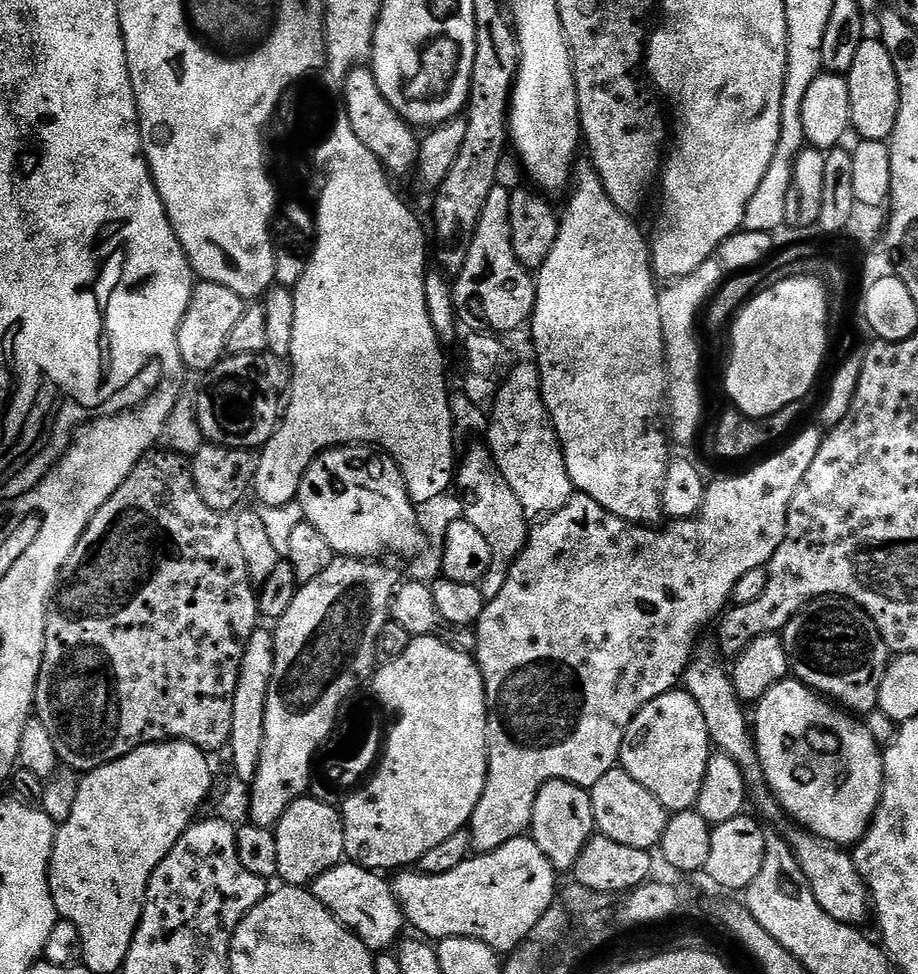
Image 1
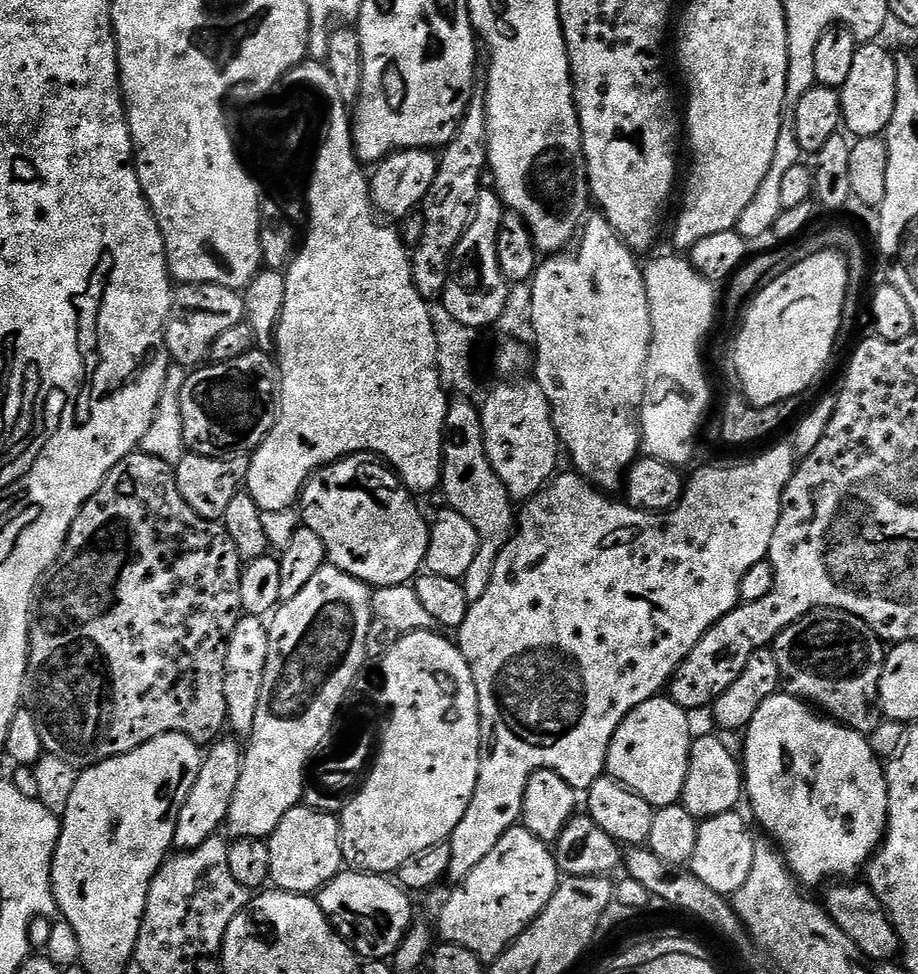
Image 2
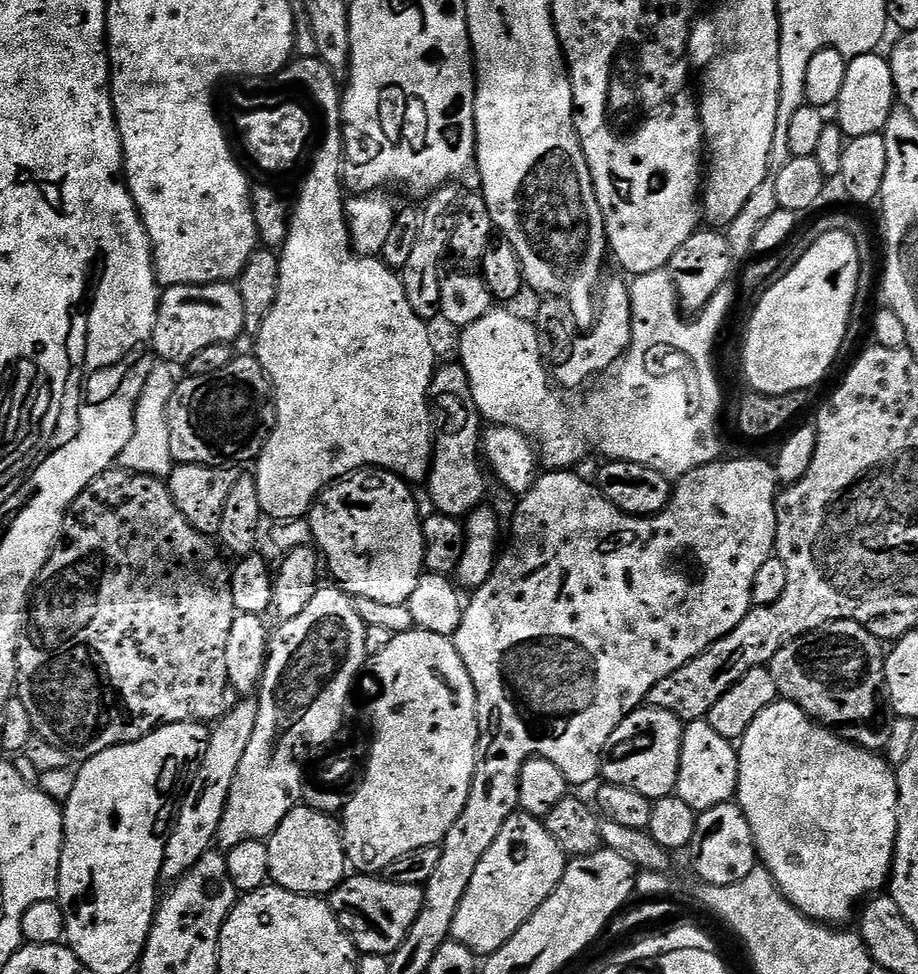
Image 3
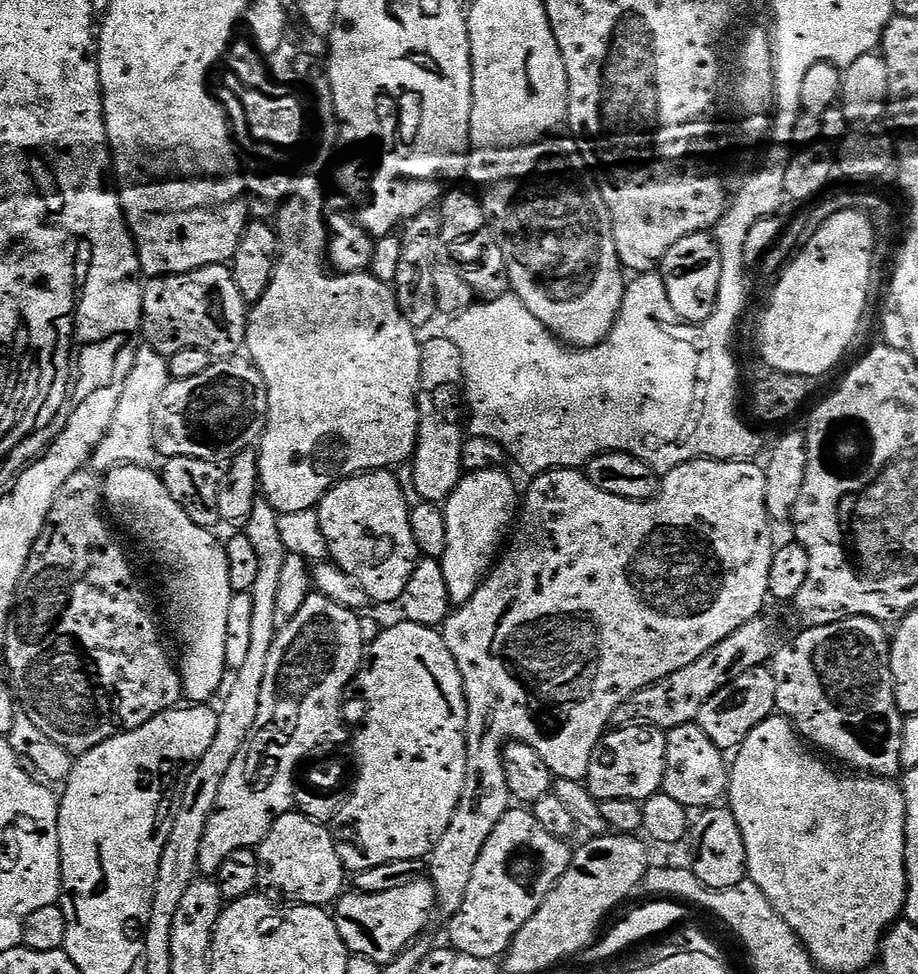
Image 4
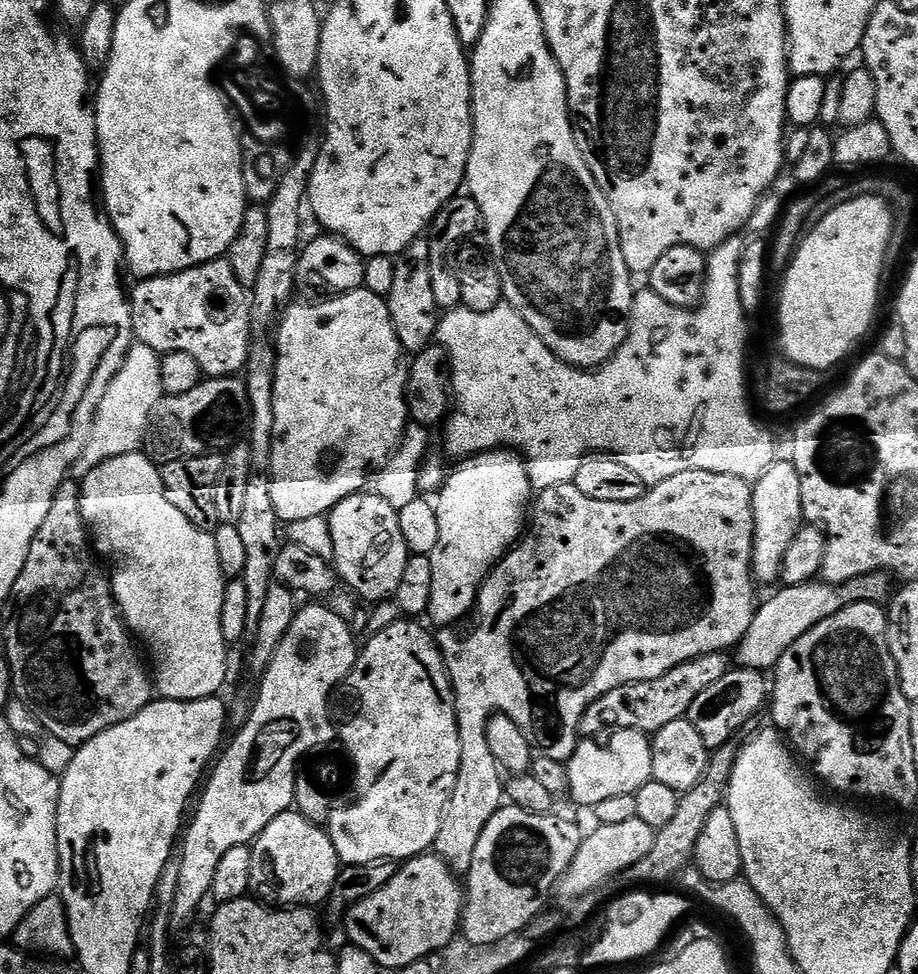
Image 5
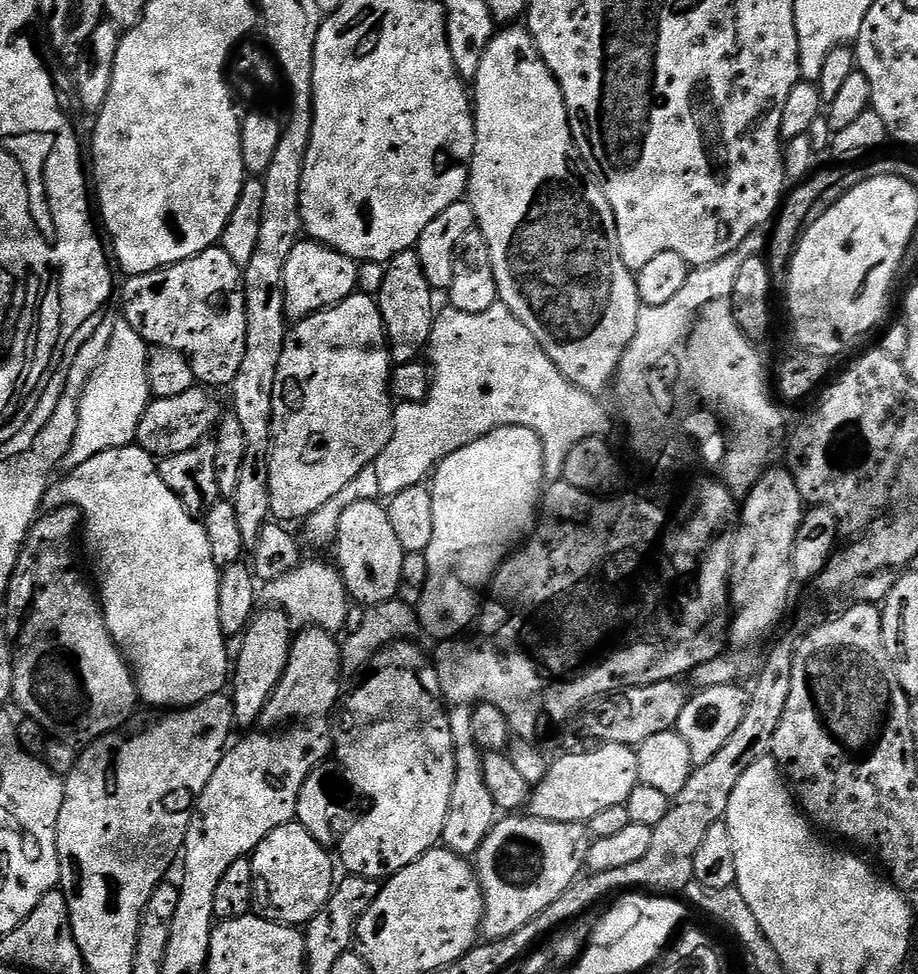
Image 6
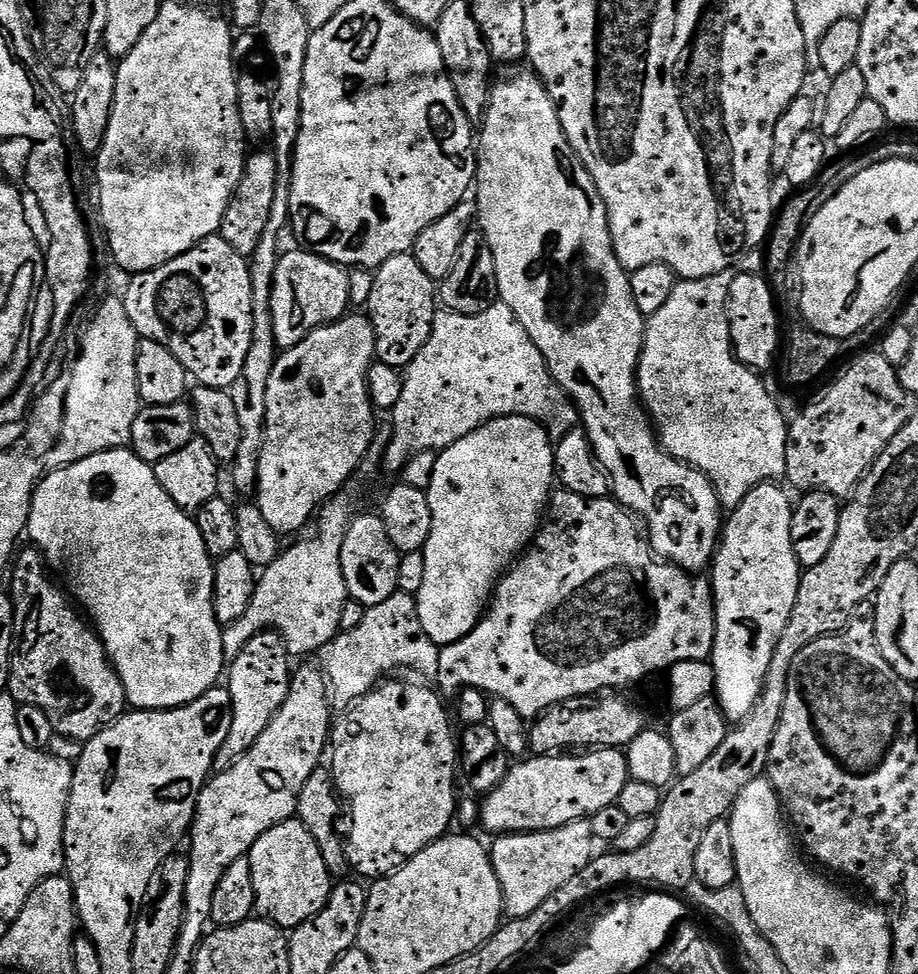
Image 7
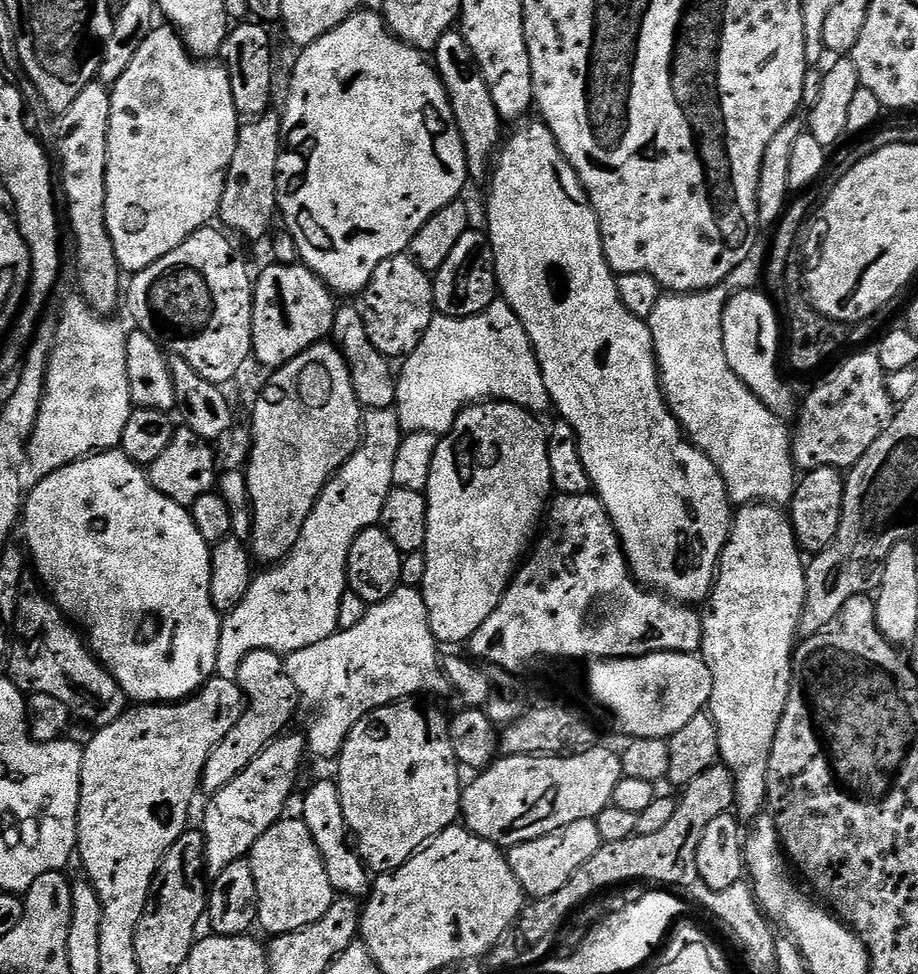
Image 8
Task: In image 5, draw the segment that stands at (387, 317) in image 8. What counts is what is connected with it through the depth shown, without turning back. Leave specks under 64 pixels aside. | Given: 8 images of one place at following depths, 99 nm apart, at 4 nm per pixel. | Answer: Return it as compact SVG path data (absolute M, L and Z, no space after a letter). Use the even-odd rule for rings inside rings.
M421 238L410 242L401 250L400 255L395 257L392 268L392 285L386 291L390 318L394 322L394 330L400 339L400 345L405 353L415 354L433 343L437 335L441 309L434 302L434 290L430 283L430 246L427 239Z

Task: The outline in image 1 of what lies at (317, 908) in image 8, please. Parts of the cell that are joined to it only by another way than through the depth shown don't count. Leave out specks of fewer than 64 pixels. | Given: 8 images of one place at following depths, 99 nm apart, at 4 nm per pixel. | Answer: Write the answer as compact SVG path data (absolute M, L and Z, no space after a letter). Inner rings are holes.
M305 794L284 811L279 824L275 825L278 842L278 870L276 876L288 886L308 886L326 870L345 859L344 855L344 817L339 807L318 802Z

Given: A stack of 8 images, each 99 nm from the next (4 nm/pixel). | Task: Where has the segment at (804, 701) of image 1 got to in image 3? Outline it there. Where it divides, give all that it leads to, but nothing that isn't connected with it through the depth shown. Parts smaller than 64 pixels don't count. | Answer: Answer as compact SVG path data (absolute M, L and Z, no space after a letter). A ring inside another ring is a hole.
M778 698L746 730L746 734L738 742L740 754L740 777L738 778L738 803L746 818L750 822L750 830L754 834L756 843L756 855L759 863L772 875L772 881L780 888L780 892L788 899L801 914L817 924L829 926L844 926L848 919L857 911L858 906L863 905L873 894L879 893L880 888L889 883L892 875L892 859L896 853L896 835L898 834L898 782L893 765L889 764L883 755L868 752L865 748L859 748L848 740L837 736L831 728L825 728L823 724L812 720L794 702Z

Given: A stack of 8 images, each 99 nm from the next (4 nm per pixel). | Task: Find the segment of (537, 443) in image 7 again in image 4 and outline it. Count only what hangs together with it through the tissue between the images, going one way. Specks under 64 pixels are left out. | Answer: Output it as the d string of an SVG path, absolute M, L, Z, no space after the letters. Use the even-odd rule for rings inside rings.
M496 468L471 472L460 477L460 485L442 505L447 540L446 550L439 557L439 562L442 575L446 578L446 590L450 590L450 598L456 606L474 598L497 559L496 543L499 542L500 535L507 530L508 523L510 528L518 516L516 484L506 473L499 472Z

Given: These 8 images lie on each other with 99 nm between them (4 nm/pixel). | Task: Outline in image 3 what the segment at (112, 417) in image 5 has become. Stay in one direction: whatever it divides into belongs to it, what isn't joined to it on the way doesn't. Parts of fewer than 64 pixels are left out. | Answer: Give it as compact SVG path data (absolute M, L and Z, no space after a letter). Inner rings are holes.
M156 362L148 369L148 377L142 386L142 394L136 403L134 434L122 450L119 463L130 472L149 472L152 476L167 477L174 467L172 438L168 425L168 407L178 383L178 375L171 363Z

